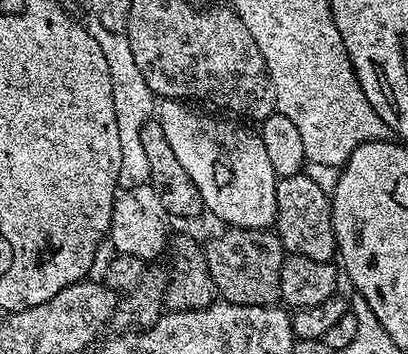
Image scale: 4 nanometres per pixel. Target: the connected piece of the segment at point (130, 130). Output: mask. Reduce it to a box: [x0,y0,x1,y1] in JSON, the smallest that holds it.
[86,17,158,190]

